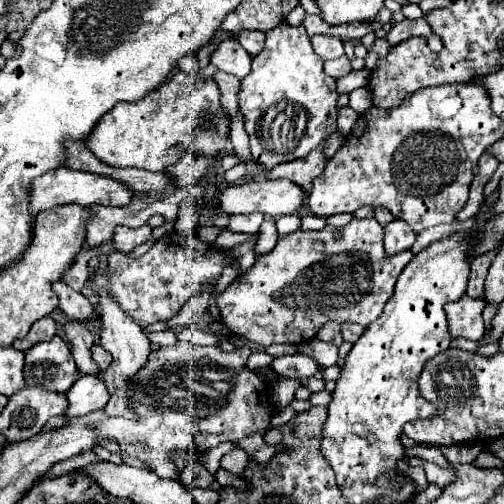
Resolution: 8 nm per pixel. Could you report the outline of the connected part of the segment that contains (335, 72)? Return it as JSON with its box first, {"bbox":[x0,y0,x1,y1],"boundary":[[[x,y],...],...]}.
{"bbox":[324,56,350,80],"boundary":[[[346,56],[336,58],[336,60],[326,60],[326,62],[324,62],[324,72],[326,72],[330,78],[338,80],[338,78],[342,78],[342,76],[346,76],[346,74],[350,72],[350,60],[348,60]]]}

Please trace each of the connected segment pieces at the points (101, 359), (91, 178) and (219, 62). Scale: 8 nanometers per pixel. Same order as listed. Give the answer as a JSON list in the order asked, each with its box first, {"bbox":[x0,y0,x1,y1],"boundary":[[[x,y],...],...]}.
[{"bbox":[92,344,112,370],"boundary":[[[94,344],[92,346],[92,360],[98,364],[100,370],[106,370],[110,366],[110,362],[112,362],[112,356],[100,344]]]},{"bbox":[28,166,134,220],"boundary":[[[62,166],[60,170],[50,170],[48,174],[36,178],[36,182],[32,182],[32,196],[28,200],[30,200],[30,206],[32,206],[32,220],[34,220],[36,214],[40,214],[44,210],[50,210],[54,206],[62,206],[62,204],[126,206],[132,196],[134,196],[132,190],[128,190],[124,184],[120,184],[112,178],[98,176],[98,174],[88,174],[88,172],[78,172],[78,170]]]},{"bbox":[210,40,252,78],"boundary":[[[224,40],[216,46],[216,50],[210,56],[210,62],[226,72],[226,74],[234,74],[238,78],[244,78],[250,72],[250,64],[252,64],[252,56],[234,40]]]}]

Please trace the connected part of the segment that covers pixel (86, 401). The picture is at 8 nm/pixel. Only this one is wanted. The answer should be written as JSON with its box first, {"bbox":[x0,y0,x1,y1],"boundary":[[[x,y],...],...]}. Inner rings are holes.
{"bbox":[66,376,108,418],"boundary":[[[80,376],[74,386],[66,392],[68,396],[68,408],[66,414],[70,418],[74,416],[86,416],[96,410],[102,410],[108,404],[108,388],[98,376]]]}

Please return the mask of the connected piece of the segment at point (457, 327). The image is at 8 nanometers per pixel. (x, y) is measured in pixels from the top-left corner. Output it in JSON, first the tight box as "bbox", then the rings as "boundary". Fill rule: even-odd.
{"bbox":[444,294,486,340],"boundary":[[[466,294],[464,298],[444,306],[444,312],[448,316],[450,334],[454,338],[462,336],[468,340],[480,340],[486,332],[486,326],[482,320],[484,306],[486,306],[484,300],[474,300],[474,298],[468,298]]]}

